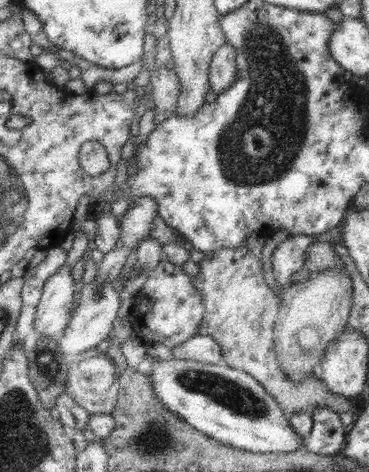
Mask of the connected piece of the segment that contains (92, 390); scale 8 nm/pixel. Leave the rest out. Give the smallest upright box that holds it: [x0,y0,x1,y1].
[67,347,121,414]

